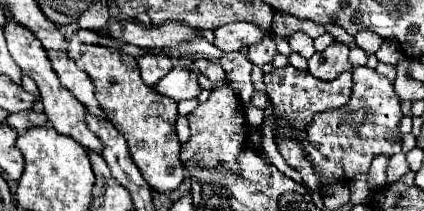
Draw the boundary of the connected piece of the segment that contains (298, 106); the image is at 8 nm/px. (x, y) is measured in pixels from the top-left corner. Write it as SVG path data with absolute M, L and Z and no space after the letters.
M286 66L282 70L274 70L274 72L264 74L264 84L266 84L266 94L268 94L268 98L274 106L276 116L284 124L290 124L290 126L302 130L310 124L312 114L324 112L324 110L330 110L330 108L336 108L336 106L344 106L350 100L352 72L344 72L336 80L324 82L324 80L310 76L306 70L296 70L292 66Z

